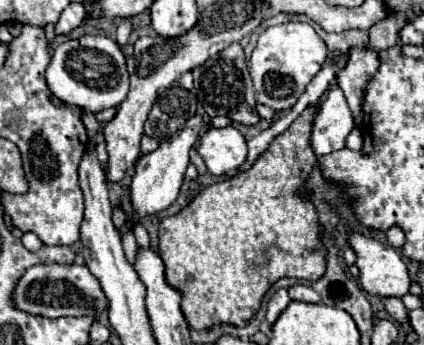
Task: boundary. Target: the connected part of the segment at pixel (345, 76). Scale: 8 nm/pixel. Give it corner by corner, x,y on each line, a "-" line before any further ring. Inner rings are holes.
351,47
347,53
347,63
343,71
337,75
339,87
343,87
343,93
347,97
347,103
353,113
353,121
361,125
363,121
363,111
361,111
361,97
365,91
367,81
371,75
375,75
379,67
379,57
373,49
369,47

